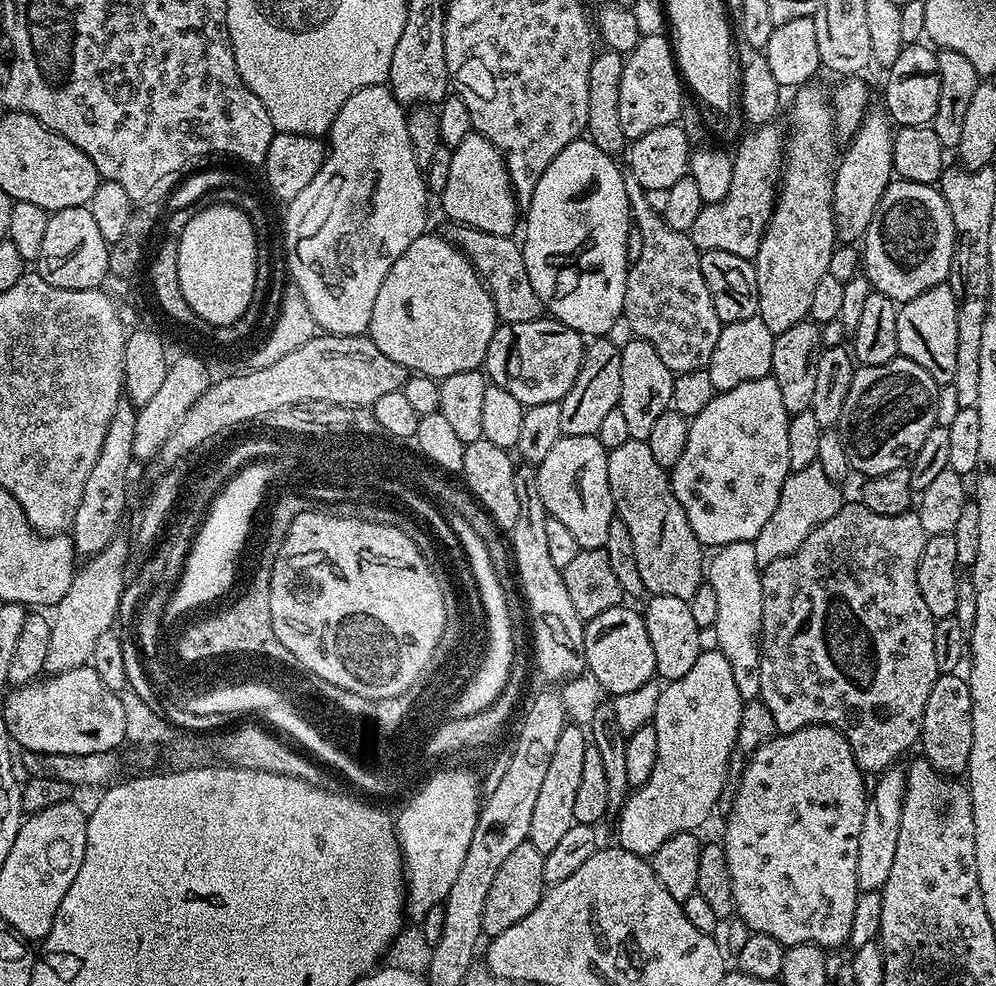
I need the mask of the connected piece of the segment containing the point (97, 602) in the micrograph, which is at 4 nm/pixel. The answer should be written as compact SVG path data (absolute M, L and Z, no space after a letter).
M123 538L111 540L97 556L87 557L77 567L70 590L54 605L50 616L50 647L44 672L55 674L85 667L94 654L94 645L102 634L113 631L119 614L119 599L126 583L124 567L128 564L128 544Z

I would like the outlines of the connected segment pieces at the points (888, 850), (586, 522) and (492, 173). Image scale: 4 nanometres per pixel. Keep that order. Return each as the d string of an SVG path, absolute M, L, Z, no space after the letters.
M893 766L875 777L876 785L871 785L866 818L862 818L862 834L858 834L858 886L861 892L875 892L884 887L890 878L890 866L894 866L894 853L898 847L898 825L902 822L902 806L906 790L906 772L903 767Z
M563 435L558 442L554 442L550 454L546 454L546 458L542 458L542 462L536 468L538 491L547 515L558 518L558 522L562 522L562 526L566 526L570 534L574 534L574 542L578 542L581 549L603 548L610 530L610 522L614 518L610 478L606 474L607 461L608 452L595 436Z
M477 132L466 134L466 138L462 138L462 142L458 142L458 146L452 149L450 176L444 192L438 196L438 202L449 216L447 219L457 224L499 236L512 236L515 228L517 231L518 205L504 159L500 157L500 151Z

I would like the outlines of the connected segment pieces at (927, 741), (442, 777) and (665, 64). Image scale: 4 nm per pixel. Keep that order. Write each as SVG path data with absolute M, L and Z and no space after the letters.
M941 674L936 677L934 690L930 690L930 698L926 698L919 747L924 747L923 759L930 762L939 772L953 778L960 778L967 773L970 762L970 746L974 746L974 722L972 721L972 687L960 674Z
M448 768L445 772L436 772L408 801L400 813L395 813L394 827L396 840L400 843L400 855L404 861L406 873L406 912L413 921L419 922L430 910L430 906L443 904L450 894L450 886L458 879L458 870L466 859L466 849L470 847L470 838L474 838L474 826L482 805L481 781L472 772L464 768Z
M641 35L638 46L624 56L622 86L618 90L618 115L625 141L642 138L642 134L650 134L650 130L658 130L658 126L677 123L686 103L684 92L686 96L671 39L667 35Z

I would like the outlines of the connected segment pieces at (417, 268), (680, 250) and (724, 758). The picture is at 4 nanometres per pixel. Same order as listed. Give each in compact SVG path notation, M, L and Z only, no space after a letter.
M425 234L414 238L414 242L406 246L406 254L390 266L390 274L386 274L378 290L378 299L374 301L374 314L370 314L367 335L386 358L394 358L394 362L407 368L409 373L442 381L450 374L477 371L484 363L496 327L498 317L492 295L467 256L443 235Z
M635 175L623 178L623 185L626 189L629 217L634 227L641 231L643 242L640 259L628 269L626 298L623 299L624 322L627 322L637 339L646 340L654 346L654 350L661 355L662 362L673 374L705 369L718 343L718 335L721 334L723 325L715 313L710 290L707 289L706 280L702 275L700 251L687 233L674 230L665 222L663 215L650 206L646 191Z
M702 650L688 673L682 674L682 678L677 680L667 681L660 688L654 717L658 734L658 758L654 762L654 770L650 770L650 778L646 778L643 786L629 795L615 817L619 847L639 856L650 858L658 846L674 838L674 834L700 830L707 822L708 815L713 815L722 790L729 783L728 763L736 752L738 722L742 722L742 710L746 702L738 694L738 685L730 671L730 662L726 662L726 654L718 650L711 651Z

